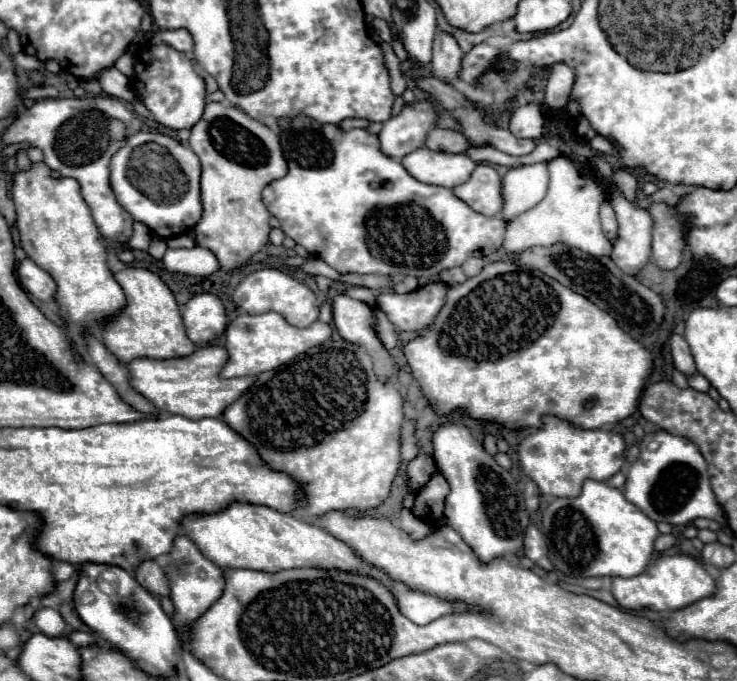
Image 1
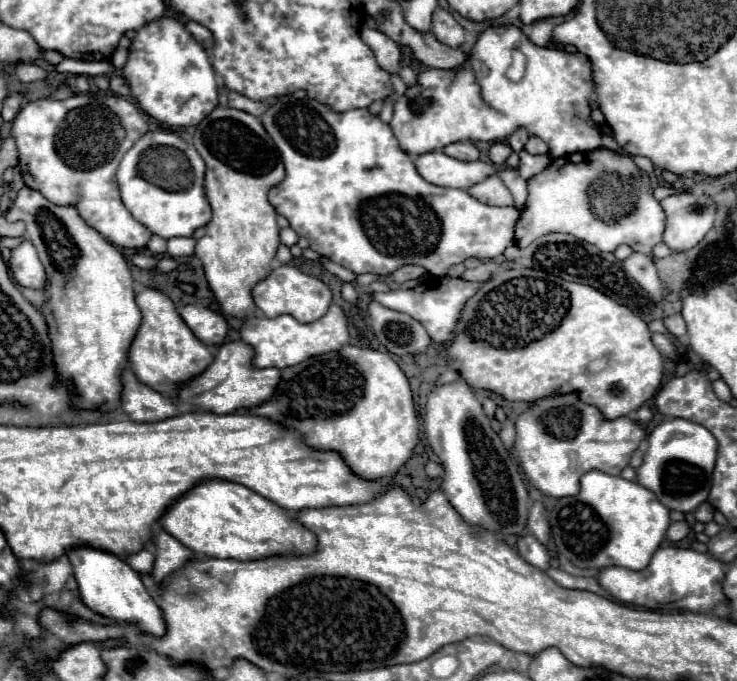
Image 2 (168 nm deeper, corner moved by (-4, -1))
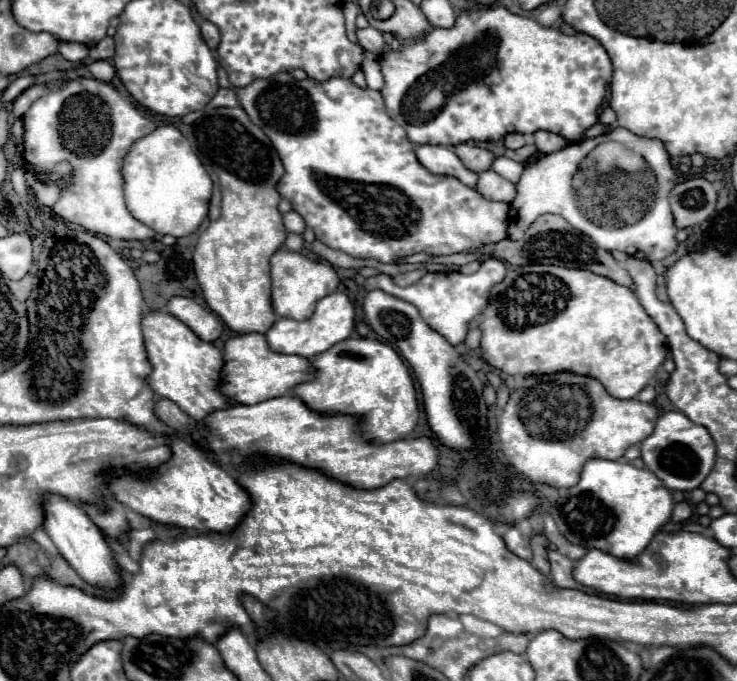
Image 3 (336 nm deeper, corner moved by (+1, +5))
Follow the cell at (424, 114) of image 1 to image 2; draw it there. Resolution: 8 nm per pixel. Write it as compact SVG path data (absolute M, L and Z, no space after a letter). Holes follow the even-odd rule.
M489 26L467 50L467 60L455 70L425 68L417 84L409 86L395 102L391 130L401 148L409 154L443 150L457 140L503 142L515 130L525 128L529 134L547 142L553 158L573 152L589 152L601 146L601 132L591 120L589 98L595 90L591 60L581 54L569 54L563 48L537 46L519 28ZM517 48L527 58L521 82L511 82L503 74L511 64L511 50ZM471 62L479 62L479 82Z

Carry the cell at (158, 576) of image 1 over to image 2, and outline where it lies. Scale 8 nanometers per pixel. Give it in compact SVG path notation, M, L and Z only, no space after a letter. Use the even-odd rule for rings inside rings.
M141 548L137 554L127 554L123 556L123 560L139 574L151 574L151 568L153 568L153 550L151 548Z

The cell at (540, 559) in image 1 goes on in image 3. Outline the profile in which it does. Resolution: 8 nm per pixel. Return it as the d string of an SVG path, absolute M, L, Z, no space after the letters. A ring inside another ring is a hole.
M510 526L508 532L504 534L504 542L510 552L524 560L532 560L532 550L530 550L530 536L526 536L520 528Z

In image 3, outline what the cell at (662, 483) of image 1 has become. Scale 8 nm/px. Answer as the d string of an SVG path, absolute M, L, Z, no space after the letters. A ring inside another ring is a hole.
M676 410L664 412L658 418L654 432L640 444L640 450L646 468L658 480L662 480L668 490L680 490L680 492L700 488L716 460L716 446L710 432L704 426L694 424L690 418L686 418L682 412Z

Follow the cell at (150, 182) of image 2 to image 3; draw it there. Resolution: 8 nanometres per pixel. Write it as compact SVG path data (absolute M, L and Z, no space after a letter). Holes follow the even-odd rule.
M160 126L132 144L122 162L122 178L130 214L158 234L188 236L208 216L212 180L190 142L174 126Z

